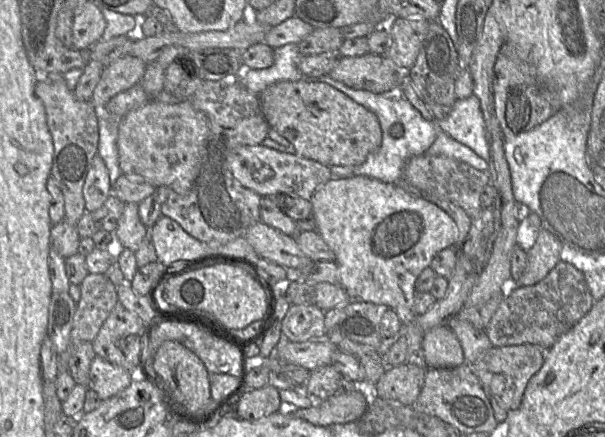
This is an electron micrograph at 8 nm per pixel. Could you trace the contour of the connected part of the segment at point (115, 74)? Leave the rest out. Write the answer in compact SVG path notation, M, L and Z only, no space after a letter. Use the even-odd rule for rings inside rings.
M126 55L105 67L90 100L95 110L104 108L115 95L138 85L146 66L140 58Z

